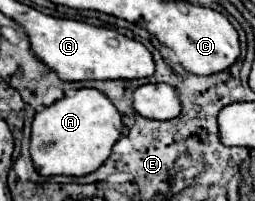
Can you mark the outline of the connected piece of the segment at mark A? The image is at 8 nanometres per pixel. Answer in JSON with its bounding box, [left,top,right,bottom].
[31,89,121,175]

